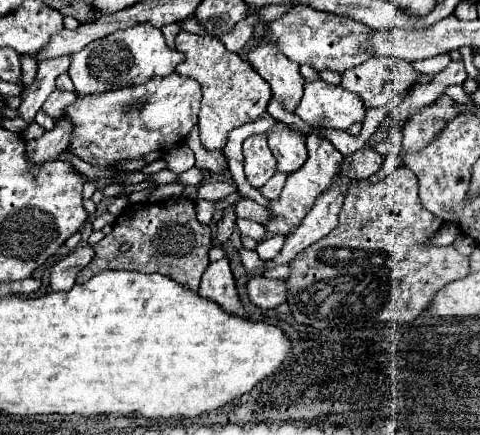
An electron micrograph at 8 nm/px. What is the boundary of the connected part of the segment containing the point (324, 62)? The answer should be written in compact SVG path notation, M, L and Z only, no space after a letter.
M295 5L285 15L275 19L267 25L267 31L259 37L253 37L243 47L241 55L247 55L251 49L259 45L261 39L267 39L277 45L279 53L283 53L287 59L299 63L299 65L311 65L315 71L337 71L343 73L347 69L353 69L357 65L363 65L367 59L373 57L373 51L365 47L363 43L369 41L369 37L375 33L375 29L367 27L365 23L357 23L347 15L335 15L317 11L309 5Z

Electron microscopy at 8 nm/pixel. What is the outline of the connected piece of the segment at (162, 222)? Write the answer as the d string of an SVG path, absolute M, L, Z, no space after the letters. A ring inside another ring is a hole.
M171 197L159 203L129 205L113 225L113 231L103 237L95 249L95 259L79 271L77 283L89 281L93 275L107 269L129 269L139 273L163 273L183 283L189 289L197 289L203 271L209 265L211 227L205 227L195 217L195 201L189 197ZM129 243L129 251L121 251L121 245Z

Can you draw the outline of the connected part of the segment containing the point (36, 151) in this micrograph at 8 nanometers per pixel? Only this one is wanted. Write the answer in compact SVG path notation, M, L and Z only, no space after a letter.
M59 119L55 121L55 129L47 131L43 137L27 141L27 151L29 151L29 159L35 163L41 161L51 161L57 159L61 151L67 149L69 141L73 135L73 123Z

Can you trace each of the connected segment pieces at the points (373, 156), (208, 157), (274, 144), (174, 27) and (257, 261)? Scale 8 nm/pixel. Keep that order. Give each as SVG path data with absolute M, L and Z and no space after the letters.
M361 149L349 157L343 157L341 173L349 173L351 177L357 179L367 179L373 173L381 171L381 167L383 167L383 157L377 151Z
M195 127L193 129L193 133L185 139L187 141L187 145L193 149L193 153L195 153L195 159L197 159L197 163L195 163L195 167L199 167L199 169L209 169L209 171L223 171L227 165L225 165L225 157L223 157L223 153L221 151L207 151L203 145L201 145L201 141L199 141L199 129Z
M281 131L269 135L269 149L277 159L279 173L293 173L297 171L307 157L305 137L297 131Z
M171 23L161 28L163 35L165 35L166 43L171 47L171 49L176 49L175 38L180 30L181 28L178 23Z
M241 249L239 255L241 255L241 263L245 265L245 269L247 269L251 275L265 275L265 271L259 271L259 269L263 269L267 261L263 261L255 251Z

